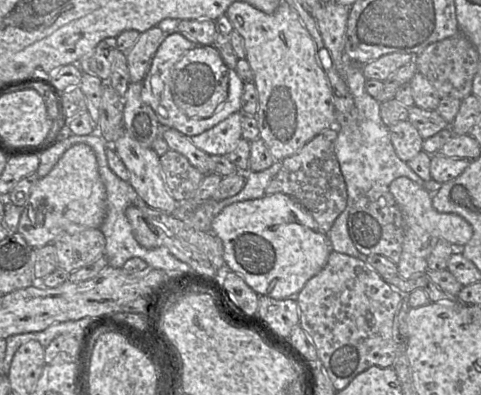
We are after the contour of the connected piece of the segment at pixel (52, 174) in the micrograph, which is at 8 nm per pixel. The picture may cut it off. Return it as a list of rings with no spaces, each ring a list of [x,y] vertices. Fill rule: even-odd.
[[[86,144],[70,147],[52,170],[32,186],[17,233],[31,248],[52,244],[58,235],[100,228],[106,214],[106,190],[94,151]]]

